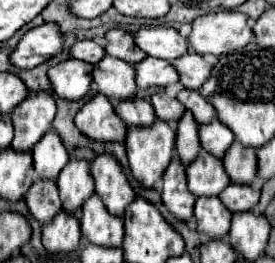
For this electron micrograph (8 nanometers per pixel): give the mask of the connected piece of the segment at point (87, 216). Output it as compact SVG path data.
M92 194L84 202L84 214L80 218L82 234L92 242L100 246L122 246L122 218L110 214L106 206L102 206L102 198L98 194Z

